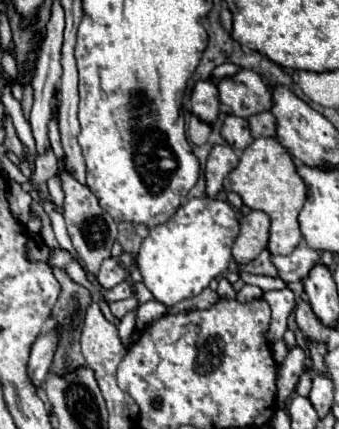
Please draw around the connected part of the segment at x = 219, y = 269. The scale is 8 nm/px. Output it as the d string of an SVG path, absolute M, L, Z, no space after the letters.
M199 197L185 201L171 219L151 229L141 243L137 265L143 275L143 283L153 297L167 307L185 297L193 297L209 287L211 279L219 277L231 261L231 245L239 235L239 221L233 207L227 201Z

